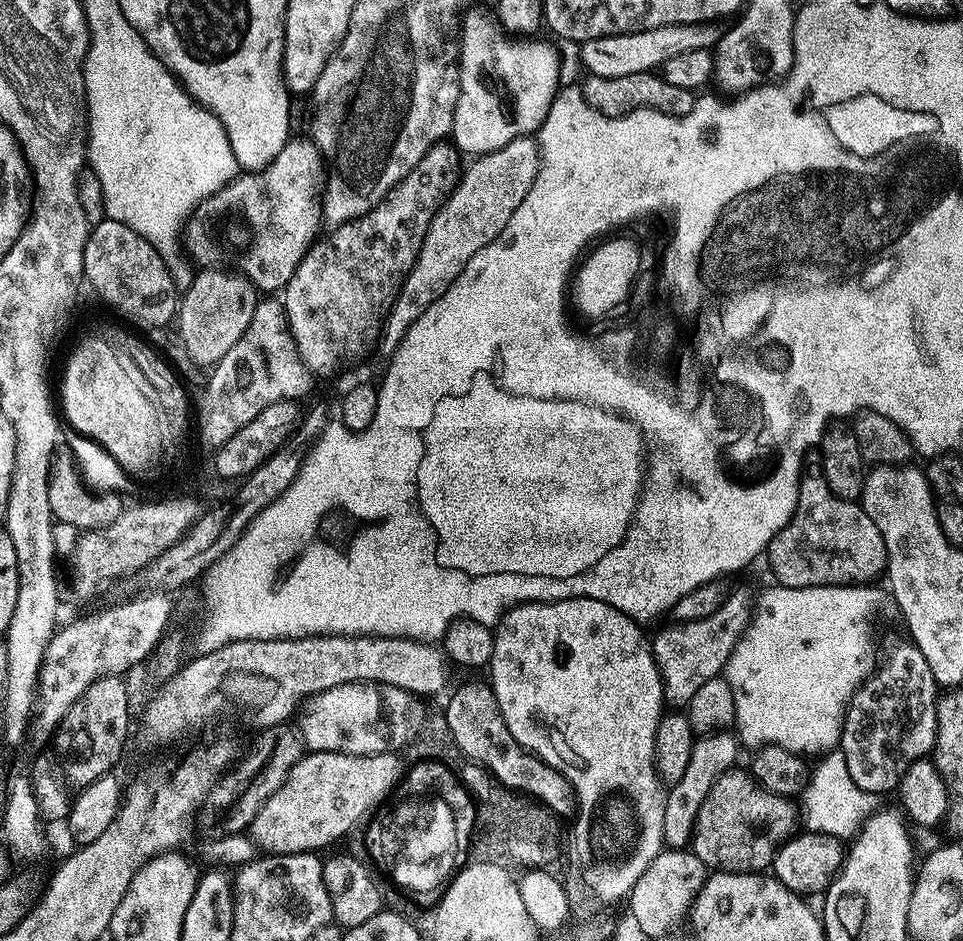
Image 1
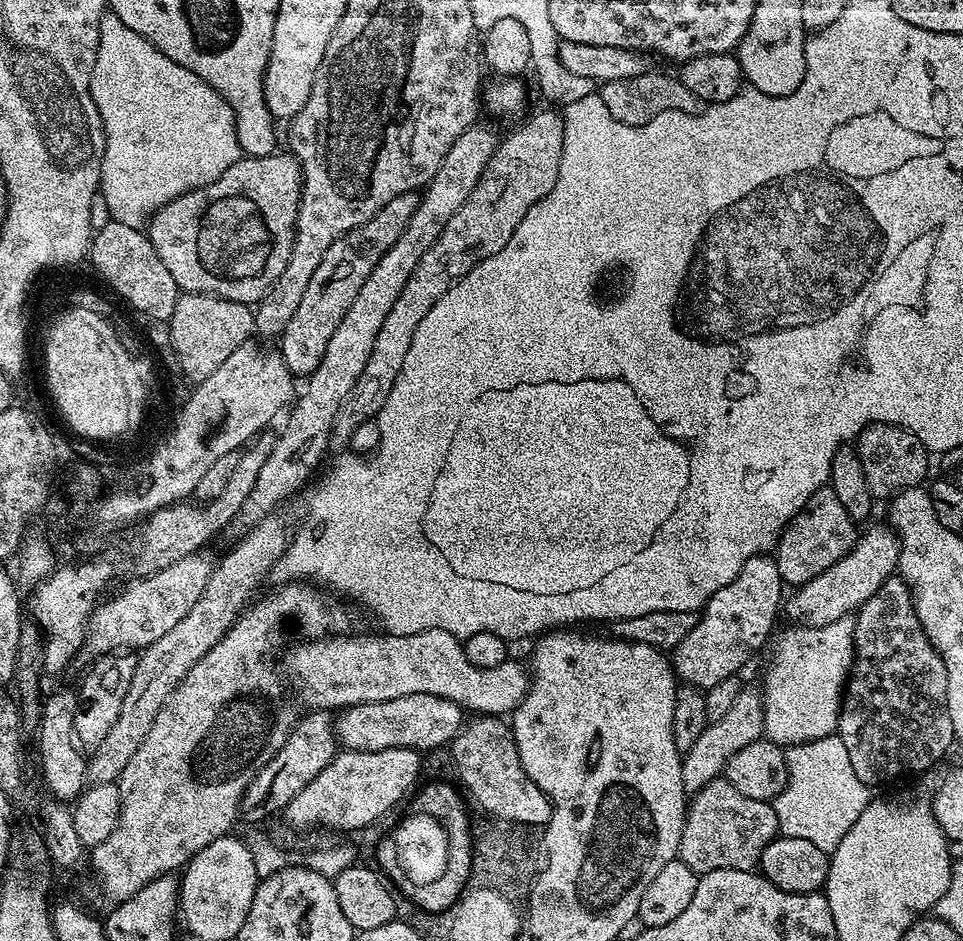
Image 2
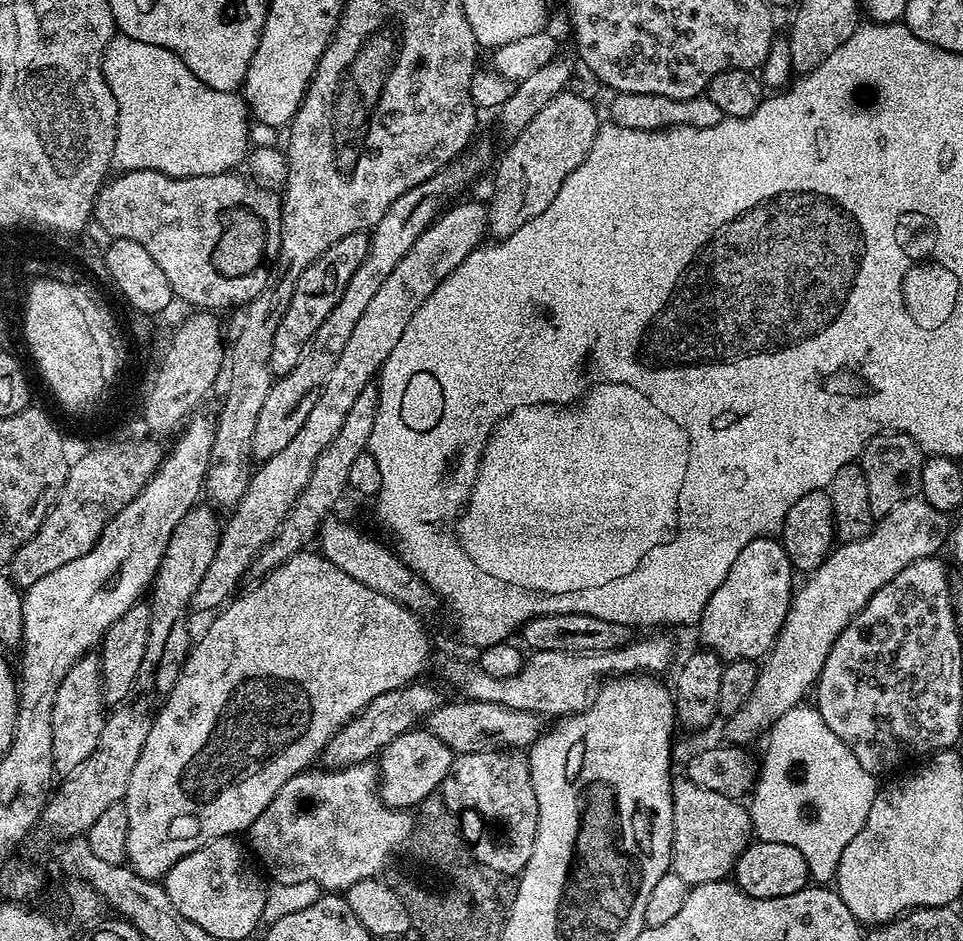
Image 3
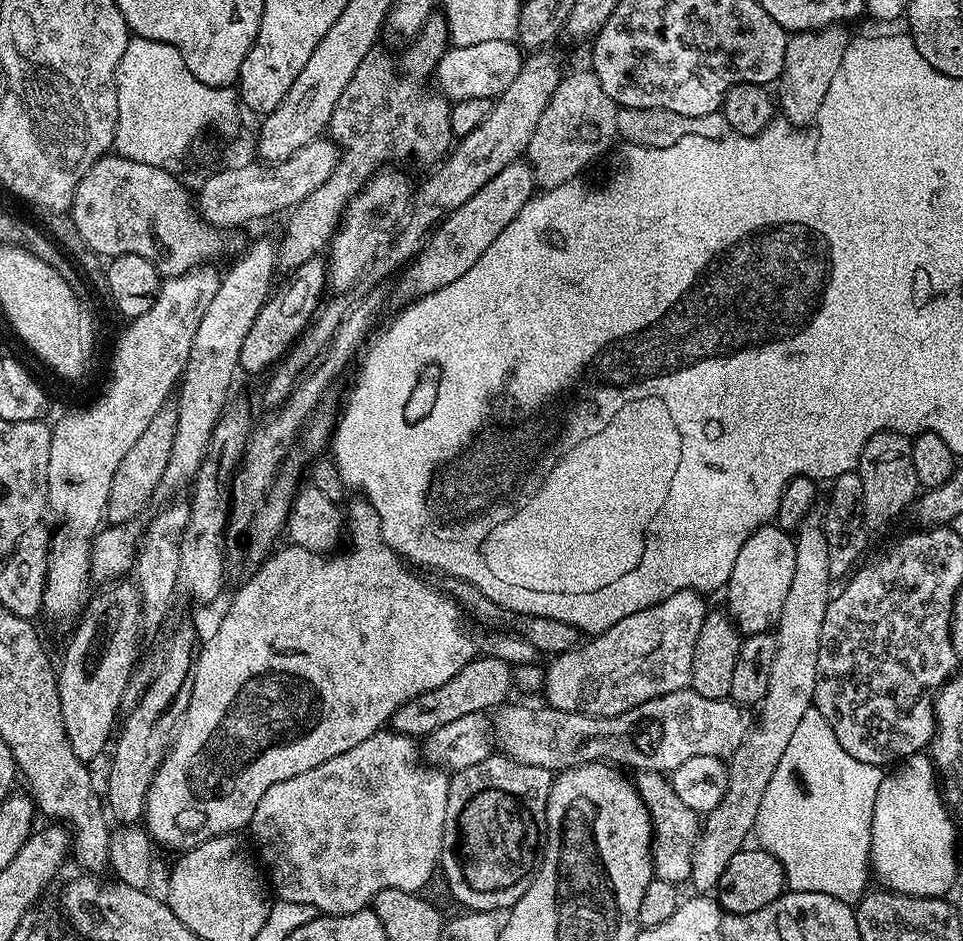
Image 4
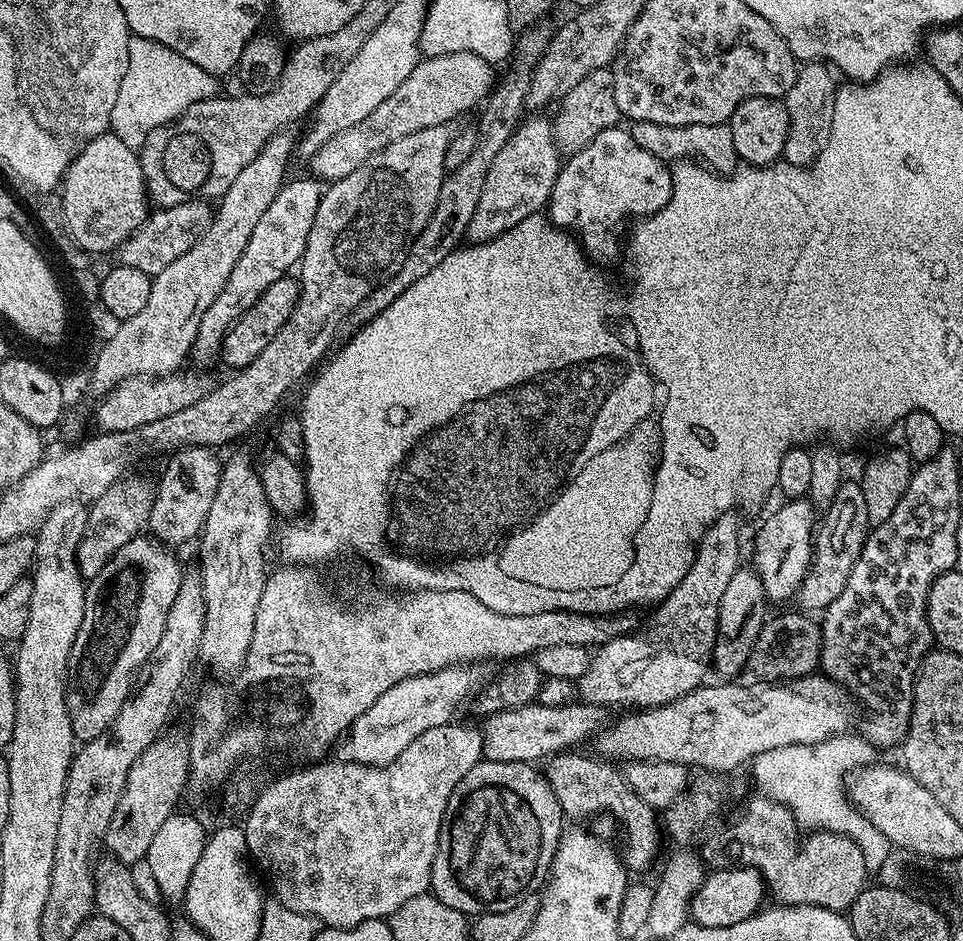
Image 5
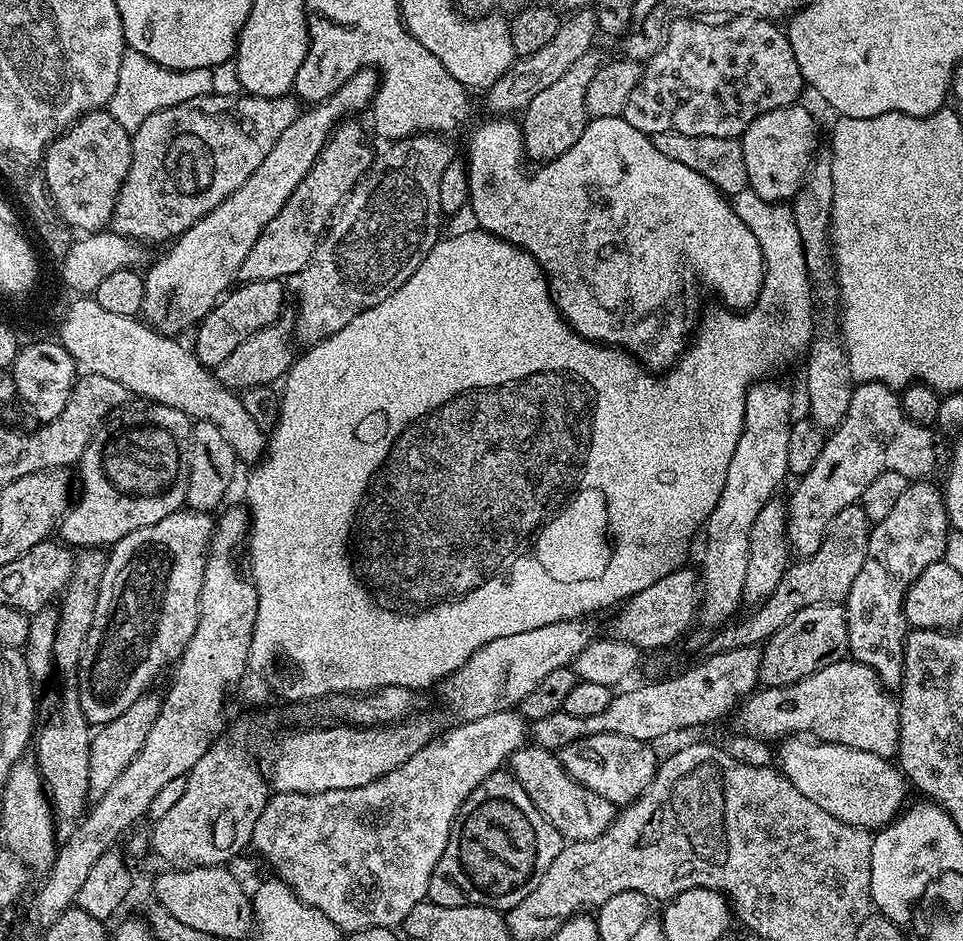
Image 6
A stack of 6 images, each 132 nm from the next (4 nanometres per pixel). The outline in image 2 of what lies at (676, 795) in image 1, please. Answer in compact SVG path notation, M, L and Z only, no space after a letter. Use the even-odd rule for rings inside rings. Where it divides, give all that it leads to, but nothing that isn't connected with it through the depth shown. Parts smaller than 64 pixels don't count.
M745 687L734 698L734 706L722 714L722 718L713 720L698 734L698 742L690 746L688 752L682 756L682 782L685 793L695 794L704 789L712 780L717 779L723 773L728 760L742 746L750 746L750 742L761 739L764 736L764 701L761 693L752 688Z

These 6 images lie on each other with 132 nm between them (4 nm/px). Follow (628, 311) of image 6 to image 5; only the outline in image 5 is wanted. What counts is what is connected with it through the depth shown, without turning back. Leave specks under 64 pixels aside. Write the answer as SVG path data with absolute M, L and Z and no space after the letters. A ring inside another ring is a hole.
M617 126L602 130L594 142L590 142L580 152L571 153L563 161L560 173L556 179L556 188L552 197L548 199L546 216L557 229L567 230L577 237L581 248L584 249L589 260L608 264L616 255L622 252L622 236L620 240L620 227L627 216L643 218L652 216L666 206L672 197L672 174L667 163L654 154L642 150L638 142L634 142L631 131L627 127Z

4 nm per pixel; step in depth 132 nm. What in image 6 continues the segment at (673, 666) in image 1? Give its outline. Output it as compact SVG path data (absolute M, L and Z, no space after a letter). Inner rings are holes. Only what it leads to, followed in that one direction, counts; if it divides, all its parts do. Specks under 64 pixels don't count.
M878 382L857 383L852 389L850 410L846 410L846 418L842 418L839 426L831 429L822 446L822 454L818 454L818 462L814 462L808 473L795 481L796 489L792 497L787 497L789 549L797 557L811 558L818 546L822 546L828 521L834 514L838 514L838 510L857 503L866 486L870 486L878 474L897 472L907 476L909 481L931 477L931 472L936 468L936 440L932 432L929 425L914 422L904 413L900 396L893 389Z

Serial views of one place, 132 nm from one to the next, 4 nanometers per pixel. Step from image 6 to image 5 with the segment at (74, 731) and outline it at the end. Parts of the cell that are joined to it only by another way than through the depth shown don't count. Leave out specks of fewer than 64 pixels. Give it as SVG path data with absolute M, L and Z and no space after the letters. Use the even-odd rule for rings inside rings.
M121 478L109 486L91 505L88 514L88 530L84 533L83 542L78 548L78 568L85 581L92 581L126 542L141 535L147 529L152 503L156 497L156 488L148 480L128 480Z

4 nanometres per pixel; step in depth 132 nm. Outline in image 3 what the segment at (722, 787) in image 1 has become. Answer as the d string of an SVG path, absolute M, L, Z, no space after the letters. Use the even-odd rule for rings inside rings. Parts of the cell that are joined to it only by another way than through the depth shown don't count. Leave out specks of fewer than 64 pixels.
M687 778L672 782L674 798L674 842L671 871L690 886L725 879L754 836L752 814L739 799L714 794Z

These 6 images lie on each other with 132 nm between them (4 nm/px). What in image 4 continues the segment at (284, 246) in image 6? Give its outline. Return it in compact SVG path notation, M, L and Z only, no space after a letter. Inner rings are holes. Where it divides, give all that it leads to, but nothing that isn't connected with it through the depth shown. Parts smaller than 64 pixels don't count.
M256 240L237 258L236 265L221 275L218 294L214 294L210 306L206 306L206 314L202 314L202 322L198 322L198 330L190 342L190 358L184 367L184 375L180 377L177 400L174 400L178 422L170 462L166 462L166 474L162 474L159 486L161 493L176 492L184 483L185 487L200 469L212 431L229 403L228 391L232 388L232 379L238 376L242 342L250 326L254 326L258 310L262 310L268 301L276 272L277 245L268 240Z

